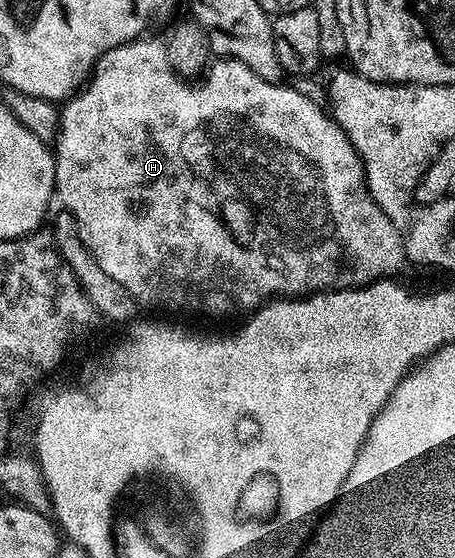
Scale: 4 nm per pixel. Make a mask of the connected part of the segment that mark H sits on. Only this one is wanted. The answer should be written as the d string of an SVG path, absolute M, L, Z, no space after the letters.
M149 38L134 39L132 43L124 43L103 53L93 66L87 86L78 90L60 108L61 128L57 130L55 144L55 195L58 200L61 198L60 206L75 217L79 237L83 245L87 245L91 257L99 261L103 273L119 281L119 285L123 285L142 308L169 306L177 311L190 311L193 315L199 314L201 307L213 315L221 315L233 306L256 309L274 297L349 291L352 287L366 287L378 279L400 276L397 274L401 266L407 263L401 235L387 213L383 213L381 206L373 200L365 181L365 164L361 162L361 155L326 108L324 111L315 100L308 99L293 87L263 81L251 73L243 61L228 57L218 58L200 81L184 81L173 73L164 42L160 38Z

